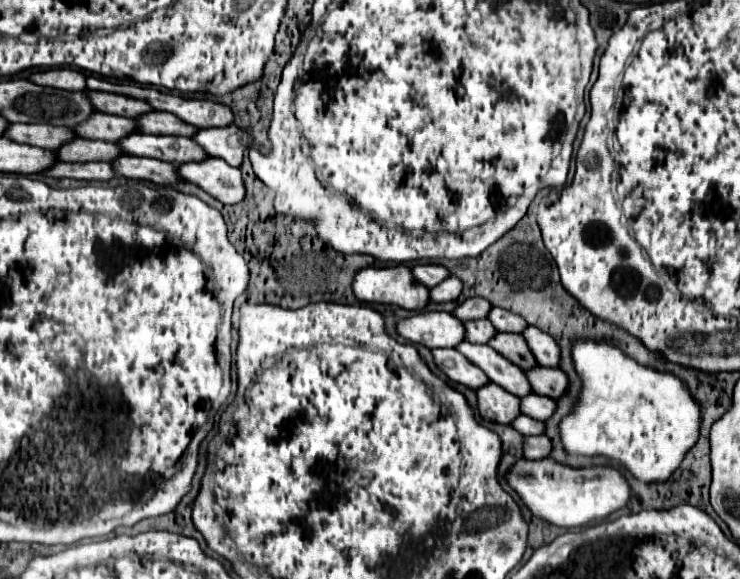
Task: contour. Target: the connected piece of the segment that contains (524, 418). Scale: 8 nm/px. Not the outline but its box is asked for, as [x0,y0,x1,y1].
[510,415,544,435]

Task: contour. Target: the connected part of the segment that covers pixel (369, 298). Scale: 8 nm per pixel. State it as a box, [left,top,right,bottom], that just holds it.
[352,267,428,309]

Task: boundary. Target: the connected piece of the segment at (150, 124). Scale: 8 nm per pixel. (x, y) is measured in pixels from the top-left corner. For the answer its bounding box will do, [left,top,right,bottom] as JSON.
[136,111,198,137]

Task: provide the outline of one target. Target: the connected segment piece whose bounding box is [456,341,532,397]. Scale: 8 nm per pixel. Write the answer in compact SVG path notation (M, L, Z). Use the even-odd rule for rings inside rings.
M462 341L456 345L456 351L466 355L466 359L472 361L476 367L480 367L492 383L504 387L512 395L524 397L524 395L532 393L524 371L520 367L516 367L514 363L510 363L508 359L504 359L492 347Z

